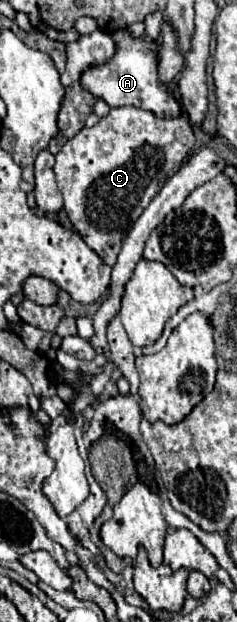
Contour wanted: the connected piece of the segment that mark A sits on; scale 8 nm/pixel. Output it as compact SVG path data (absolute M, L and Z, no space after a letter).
M116 30L112 36L114 40L118 40L118 52L104 66L88 68L82 74L82 86L88 92L92 92L96 98L102 98L104 102L108 102L110 106L136 106L136 108L154 112L160 118L178 116L180 106L174 100L174 96L170 96L164 90L156 72L156 56L158 56L156 42L132 38L126 30Z

